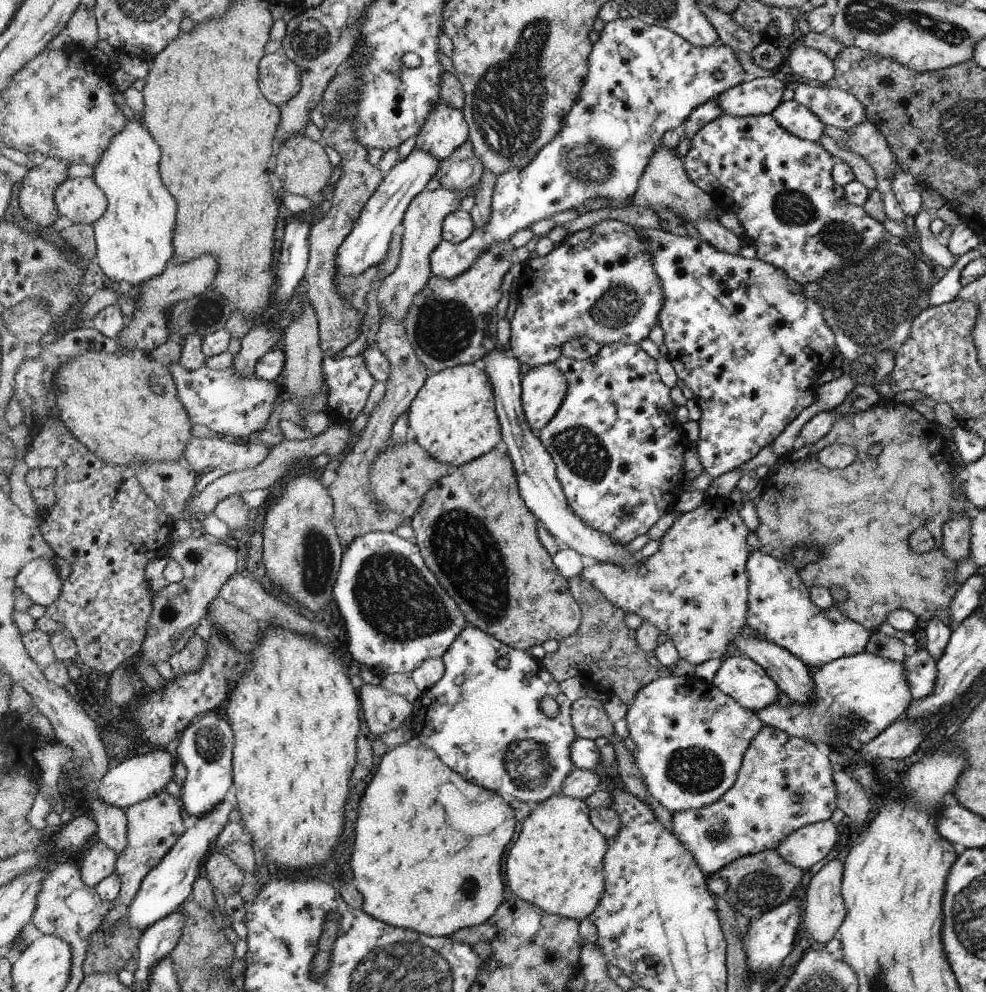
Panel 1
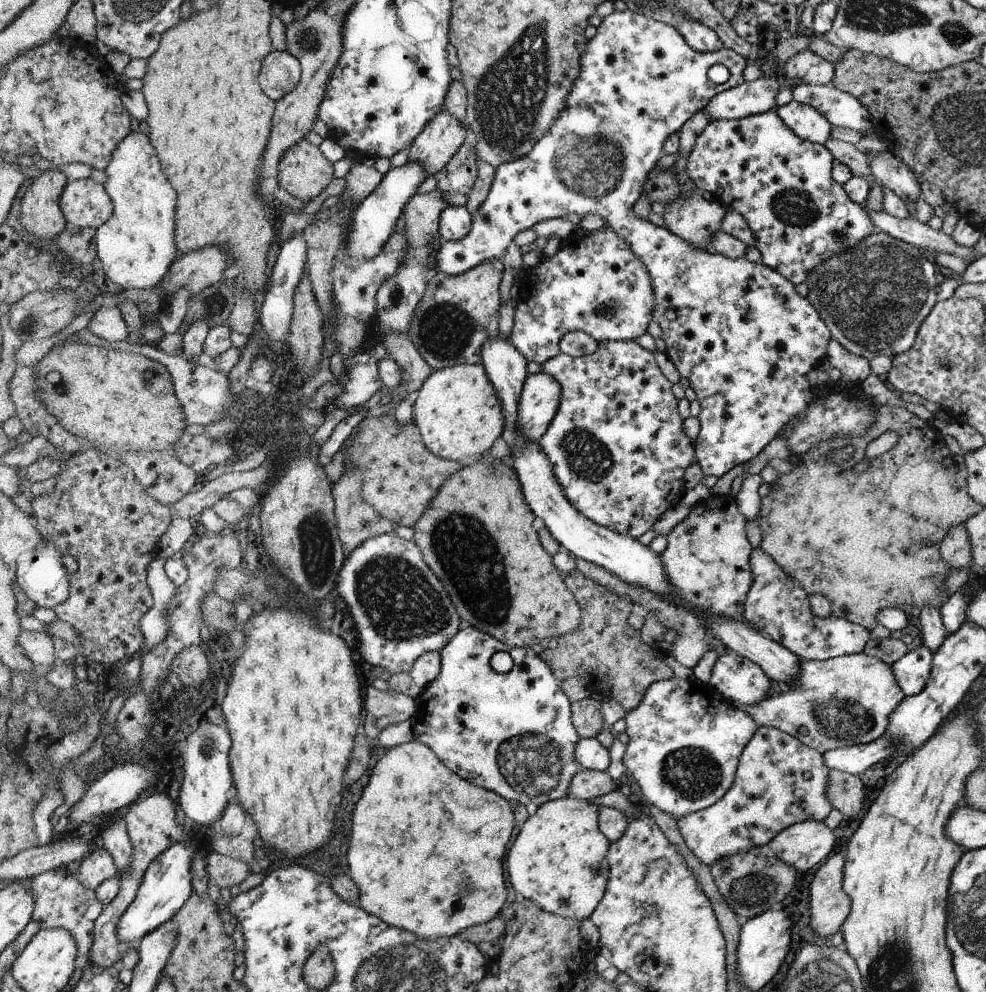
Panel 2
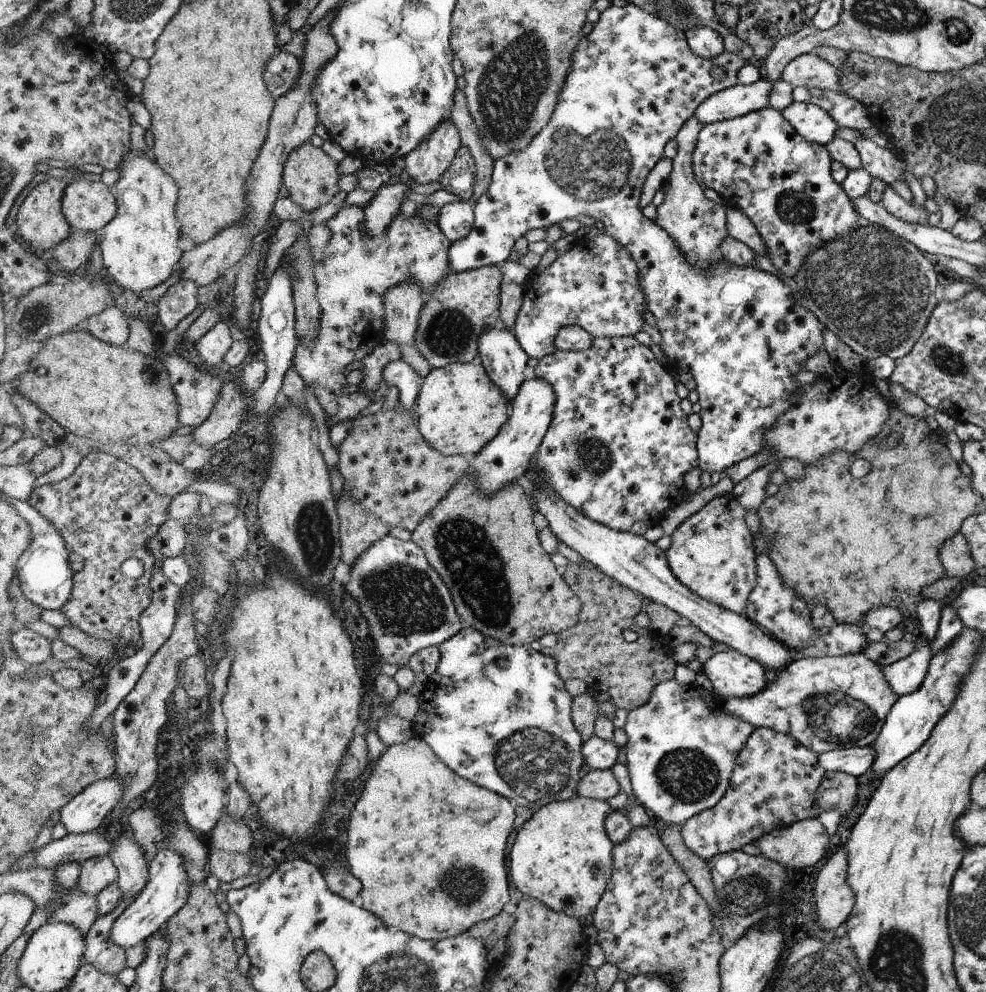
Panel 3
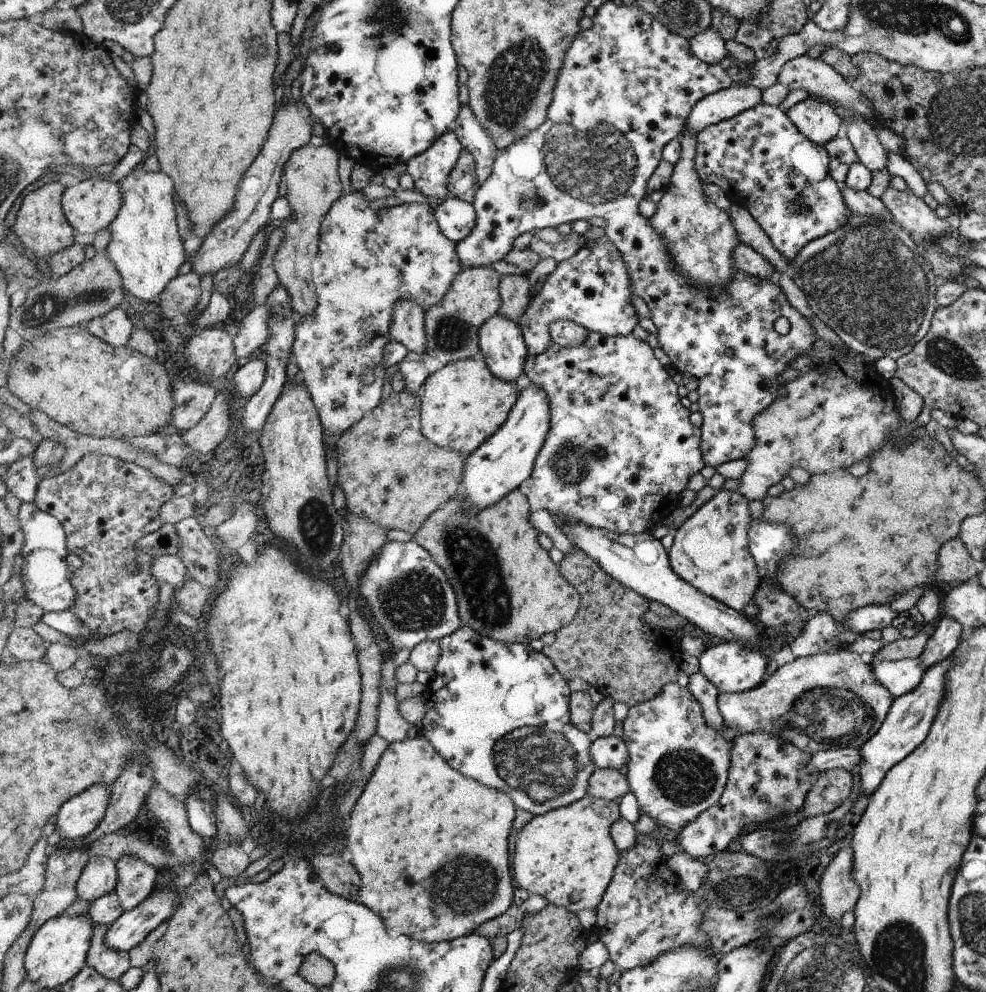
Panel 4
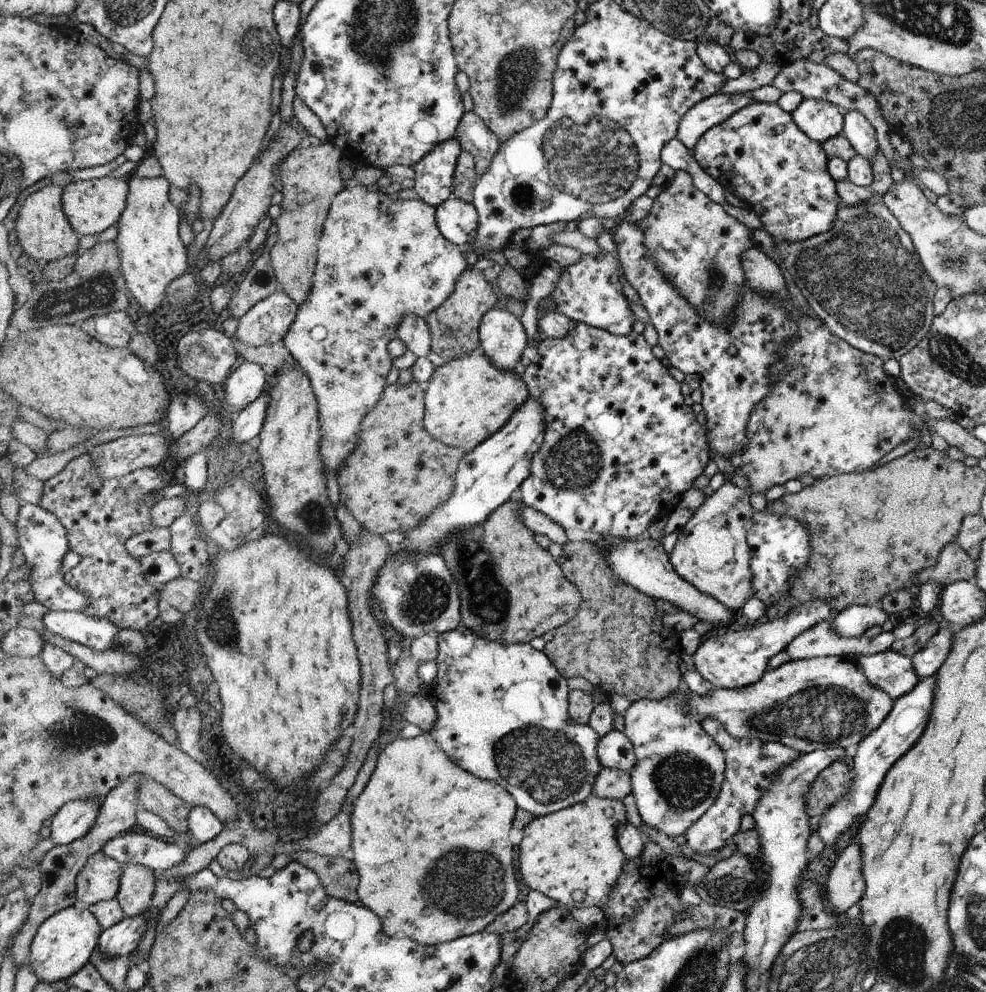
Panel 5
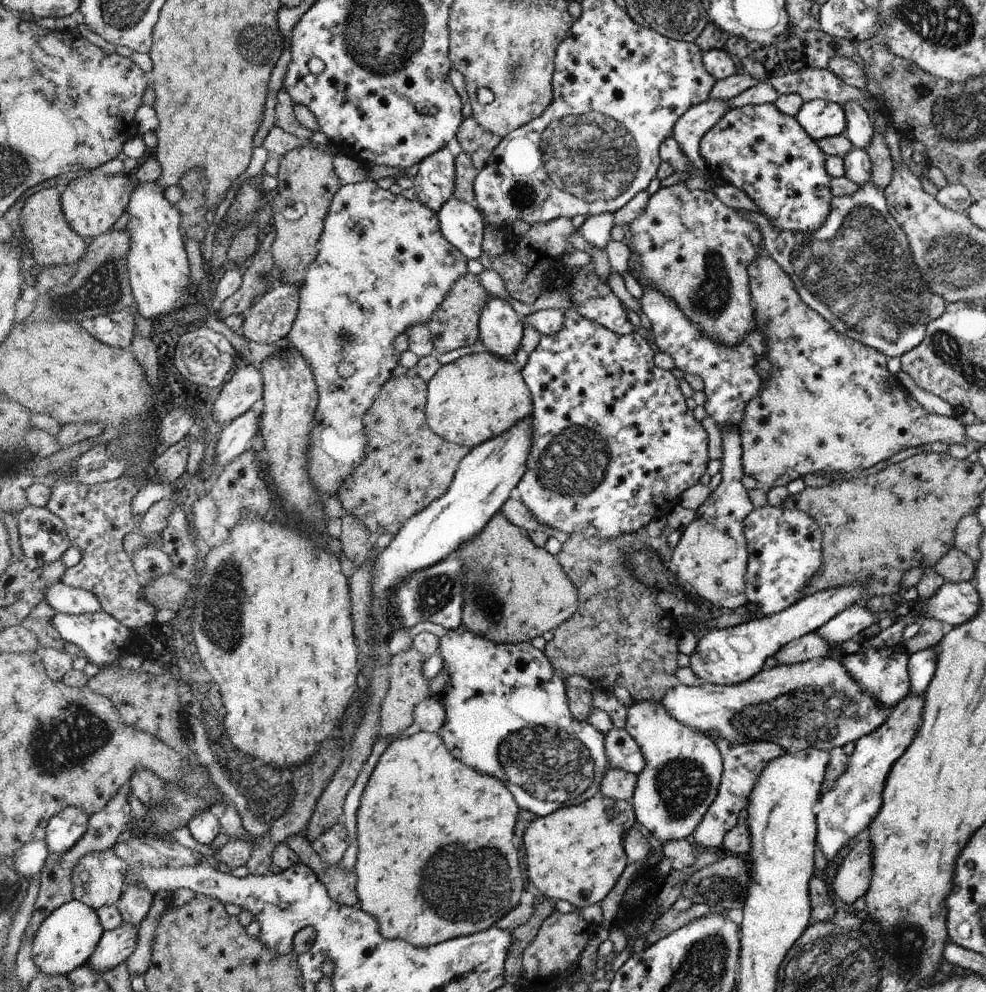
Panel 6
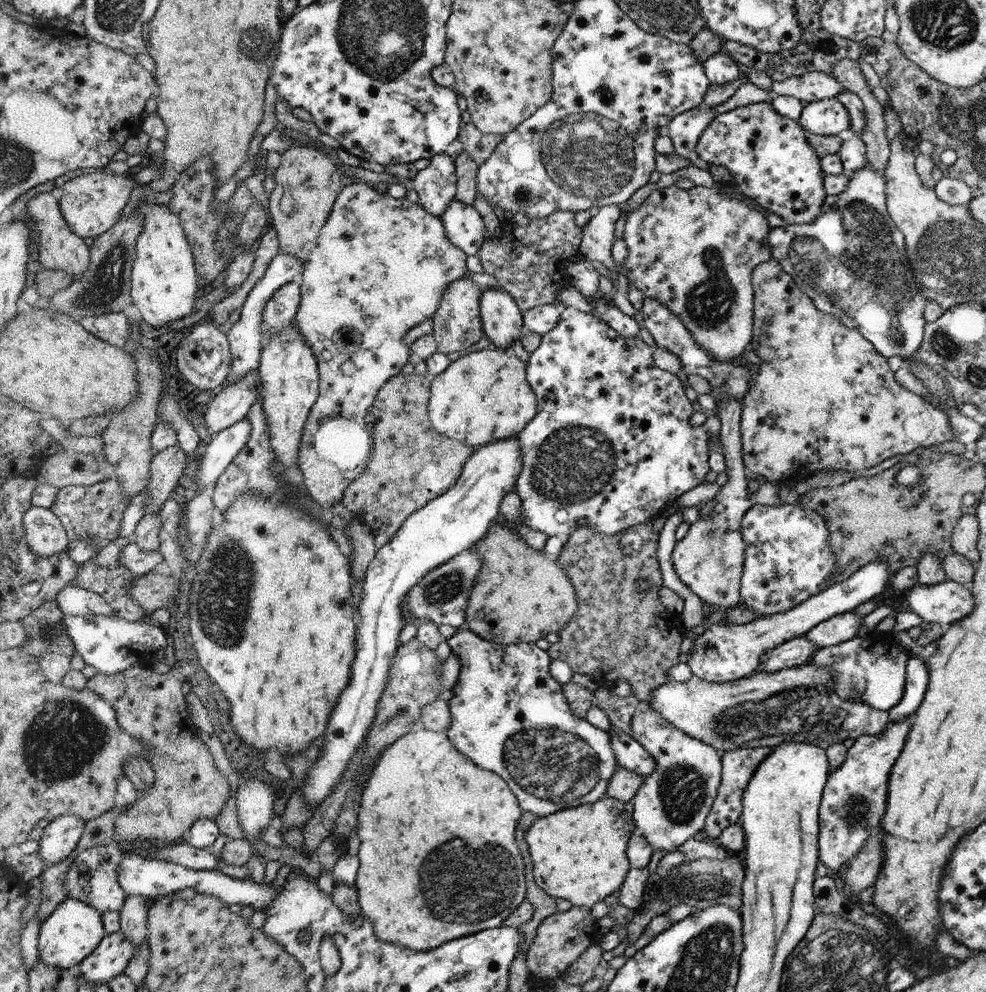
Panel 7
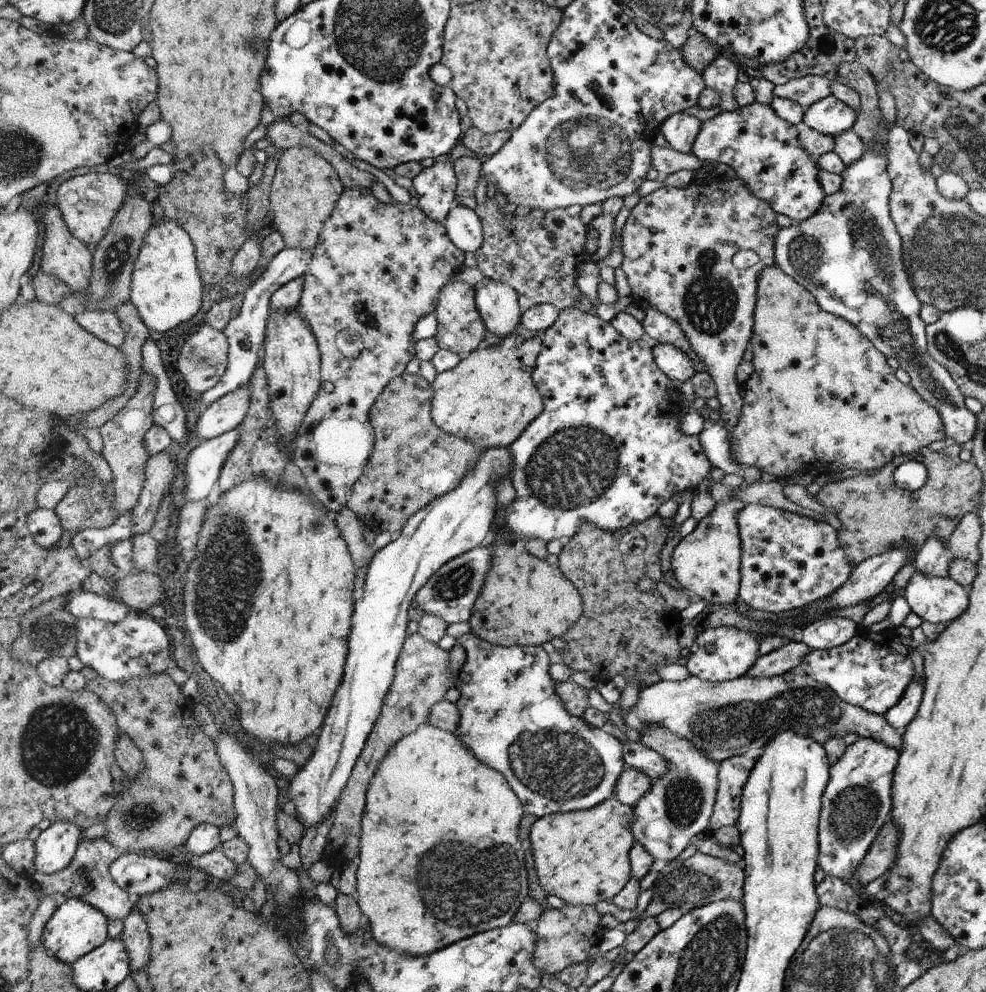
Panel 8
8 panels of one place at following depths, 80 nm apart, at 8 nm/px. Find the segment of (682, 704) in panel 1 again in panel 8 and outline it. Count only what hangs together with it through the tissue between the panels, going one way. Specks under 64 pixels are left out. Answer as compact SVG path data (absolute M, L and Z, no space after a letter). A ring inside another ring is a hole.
M648 725L641 734L636 732L633 736L640 740L642 745L655 750L662 758L665 758L669 766L665 775L653 779L648 792L645 792L635 804L633 834L638 839L638 843L653 856L654 860L659 858L669 863L688 844L691 844L690 840L693 840L694 836L702 837L704 828L708 826L708 820L711 820L712 806L715 806L714 798L717 798L718 789L720 789L720 764L702 749L694 746L693 742L660 725Z

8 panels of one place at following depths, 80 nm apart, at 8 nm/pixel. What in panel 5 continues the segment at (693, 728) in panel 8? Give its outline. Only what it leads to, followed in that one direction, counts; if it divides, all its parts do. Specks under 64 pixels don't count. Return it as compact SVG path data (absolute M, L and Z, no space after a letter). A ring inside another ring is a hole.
M851 655L791 660L778 668L766 671L756 684L739 689L714 689L705 697L690 691L686 682L678 686L678 691L685 696L684 703L698 718L717 718L718 724L722 724L730 736L781 742L801 754L826 750L836 745L845 749L851 744L860 744L884 724L894 705L894 700L886 691L874 686L866 678L865 671L857 665L857 658Z

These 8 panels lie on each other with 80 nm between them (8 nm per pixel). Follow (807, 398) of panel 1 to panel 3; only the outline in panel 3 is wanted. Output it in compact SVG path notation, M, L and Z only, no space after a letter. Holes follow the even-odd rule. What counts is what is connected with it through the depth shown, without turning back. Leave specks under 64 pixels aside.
M629 3L624 7L612 6L608 7L604 12L601 12L600 18L596 24L589 28L587 35L582 38L581 44L578 45L576 54L573 54L572 64L562 90L560 91L554 112L552 113L550 122L533 138L533 141L522 150L511 152L509 155L498 159L493 168L492 184L489 189L480 195L475 202L475 221L474 230L465 237L464 240L454 241L448 252L449 266L452 267L452 272L463 272L474 269L479 269L488 265L500 265L505 262L510 256L510 251L514 242L524 236L528 230L532 228L549 228L553 224L565 221L566 219L574 219L580 214L584 216L592 216L595 220L600 220L605 226L605 230L609 235L613 235L615 239L632 255L637 262L638 270L641 274L641 286L644 287L645 297L649 299L647 308L652 312L658 326L658 330L662 335L661 349L665 354L669 364L679 373L688 372L692 374L694 382L696 382L696 390L698 392L699 402L702 409L699 412L702 420L702 426L698 433L698 454L699 467L702 472L722 472L726 468L754 456L762 452L767 446L765 441L765 434L777 425L778 417L781 417L790 407L794 406L797 400L797 394L803 388L803 384L796 380L794 376L802 370L804 360L812 358L816 352L822 350L823 336L825 325L820 319L806 308L804 303L798 302L798 296L792 291L784 281L777 275L770 272L763 271L751 266L738 266L737 264L729 263L726 260L718 261L717 265L710 265L709 269L695 267L689 263L682 251L678 248L677 242L656 222L648 219L642 212L640 212L640 194L642 194L642 186L646 176L658 160L664 154L664 147L672 138L676 138L677 134L681 132L686 121L696 114L702 102L708 100L713 94L721 90L733 87L736 85L736 75L738 70L749 62L745 58L740 58L737 54L728 52L712 58L702 58L698 56L690 47L688 39L685 37L685 32L680 29L675 29L666 19L661 19L659 16L651 15L642 7ZM713 66L720 66L726 72L726 78L721 82L714 80L710 76L710 70ZM780 322L784 323L784 330L778 328Z

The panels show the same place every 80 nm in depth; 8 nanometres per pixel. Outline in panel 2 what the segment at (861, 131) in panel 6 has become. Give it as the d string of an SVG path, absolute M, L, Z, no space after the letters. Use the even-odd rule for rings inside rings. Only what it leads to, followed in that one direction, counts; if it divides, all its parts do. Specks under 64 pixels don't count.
M891 151L880 155L867 155L875 179L887 186L905 203L917 202L921 197L920 184L915 174Z

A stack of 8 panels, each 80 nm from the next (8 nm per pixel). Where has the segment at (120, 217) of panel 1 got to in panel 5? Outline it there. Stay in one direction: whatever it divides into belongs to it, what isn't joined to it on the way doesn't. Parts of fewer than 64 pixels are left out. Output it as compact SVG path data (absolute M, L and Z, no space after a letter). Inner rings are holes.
M134 173L129 177L129 183L129 205L119 222L116 242L132 297L148 312L154 312L167 304L166 293L170 284L190 271L188 246L180 236L181 210L170 198L171 180L165 174L150 178L138 177Z

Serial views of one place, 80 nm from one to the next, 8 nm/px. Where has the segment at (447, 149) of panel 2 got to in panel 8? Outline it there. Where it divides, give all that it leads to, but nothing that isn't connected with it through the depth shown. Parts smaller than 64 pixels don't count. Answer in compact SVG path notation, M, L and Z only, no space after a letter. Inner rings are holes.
M435 162L422 169L412 181L412 193L418 195L417 206L436 222L444 222L455 205L452 164Z

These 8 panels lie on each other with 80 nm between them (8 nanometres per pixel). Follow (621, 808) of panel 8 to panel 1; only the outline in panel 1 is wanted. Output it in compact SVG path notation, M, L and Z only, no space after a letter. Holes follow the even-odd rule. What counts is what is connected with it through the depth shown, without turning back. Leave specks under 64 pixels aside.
M562 793L541 802L522 822L518 840L510 847L506 857L506 884L518 899L536 905L553 915L584 920L594 912L605 892L605 854L609 850L608 839L594 826L590 810L583 800Z

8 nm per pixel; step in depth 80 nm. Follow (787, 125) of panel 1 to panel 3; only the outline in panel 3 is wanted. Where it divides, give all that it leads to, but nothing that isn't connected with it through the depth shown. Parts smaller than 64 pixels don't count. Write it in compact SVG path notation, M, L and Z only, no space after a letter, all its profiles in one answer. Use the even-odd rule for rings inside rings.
M793 100L781 113L809 143L825 146L835 137L836 122L818 105Z

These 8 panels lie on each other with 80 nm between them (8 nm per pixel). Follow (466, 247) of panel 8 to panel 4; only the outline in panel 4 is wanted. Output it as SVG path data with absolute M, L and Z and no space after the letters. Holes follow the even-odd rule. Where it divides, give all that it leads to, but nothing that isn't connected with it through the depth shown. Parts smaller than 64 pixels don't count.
M448 197L434 210L442 232L452 242L464 241L476 228L476 207L459 198Z

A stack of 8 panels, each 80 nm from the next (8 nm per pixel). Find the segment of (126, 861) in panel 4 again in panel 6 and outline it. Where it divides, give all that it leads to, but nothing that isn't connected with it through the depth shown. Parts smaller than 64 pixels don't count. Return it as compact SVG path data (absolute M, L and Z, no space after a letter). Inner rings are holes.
M127 884L125 893L118 903L125 918L125 923L140 927L146 922L155 903L156 895L146 887Z

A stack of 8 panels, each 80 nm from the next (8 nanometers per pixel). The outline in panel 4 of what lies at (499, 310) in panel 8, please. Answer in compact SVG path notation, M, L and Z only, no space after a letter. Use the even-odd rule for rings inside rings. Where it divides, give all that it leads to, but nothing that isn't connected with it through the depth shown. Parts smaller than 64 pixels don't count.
M494 315L481 329L481 349L490 372L507 383L516 383L526 360L526 343L520 327L509 318Z

